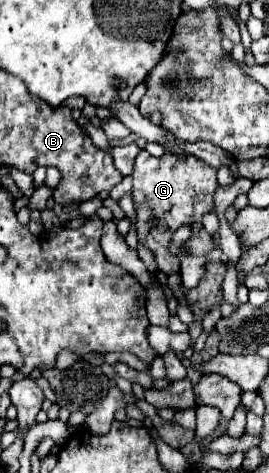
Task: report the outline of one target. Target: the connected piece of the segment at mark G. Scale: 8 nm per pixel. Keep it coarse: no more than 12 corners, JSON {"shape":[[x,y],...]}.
{"shape":[[189,155],[135,157],[139,243],[165,275],[181,225],[217,211],[217,169]]}

